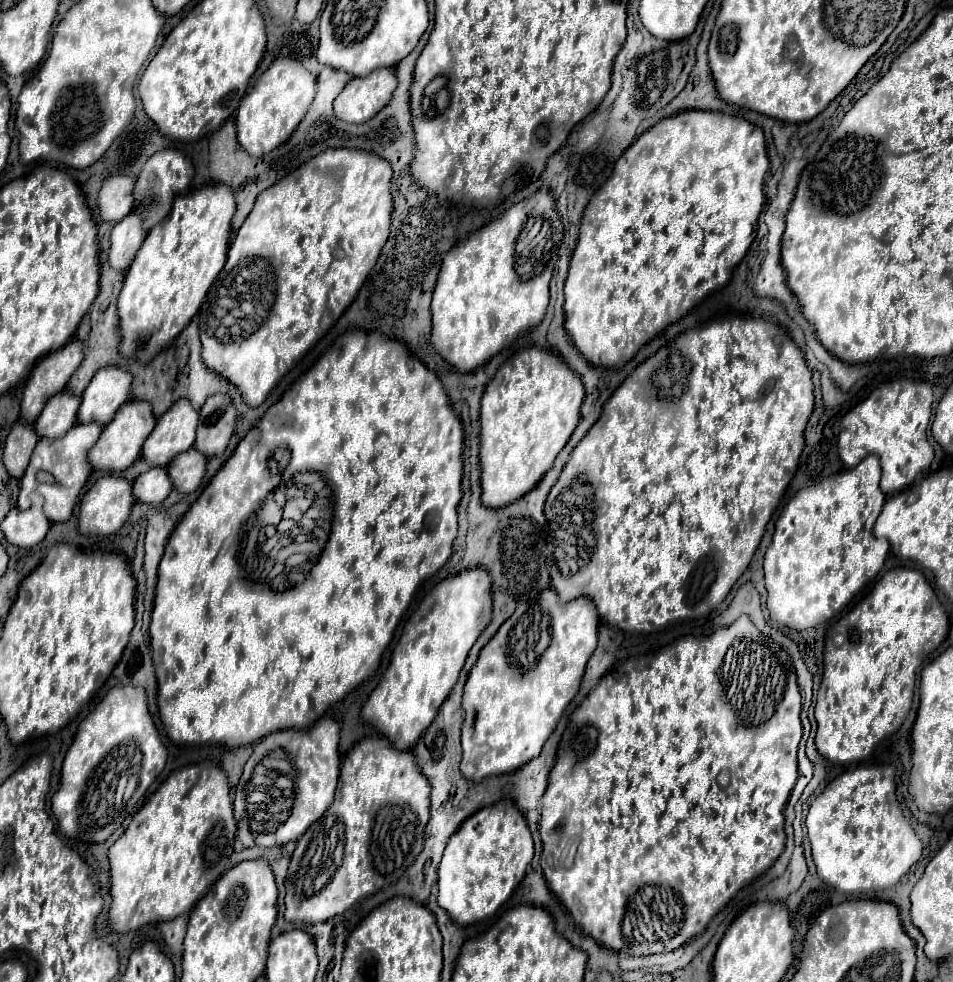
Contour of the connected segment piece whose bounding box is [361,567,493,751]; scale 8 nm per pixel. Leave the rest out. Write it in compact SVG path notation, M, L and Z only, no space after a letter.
M473 567L437 583L407 619L387 671L361 709L361 717L373 723L397 749L411 749L435 719L471 645L491 621L491 605L491 575L483 567Z

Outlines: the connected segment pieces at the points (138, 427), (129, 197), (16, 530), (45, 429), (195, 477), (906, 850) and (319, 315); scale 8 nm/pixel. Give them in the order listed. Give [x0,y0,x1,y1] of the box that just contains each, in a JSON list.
[[89,401,155,471],[97,175,135,223],[1,501,51,547],[35,391,81,437],[167,447,207,493],[807,767,923,893],[199,149,393,407]]

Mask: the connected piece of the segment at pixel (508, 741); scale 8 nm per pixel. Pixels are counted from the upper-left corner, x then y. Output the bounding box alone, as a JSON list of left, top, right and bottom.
[461,589,599,781]

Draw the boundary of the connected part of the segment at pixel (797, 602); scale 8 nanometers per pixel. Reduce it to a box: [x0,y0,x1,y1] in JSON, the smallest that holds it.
[763,455,889,631]

